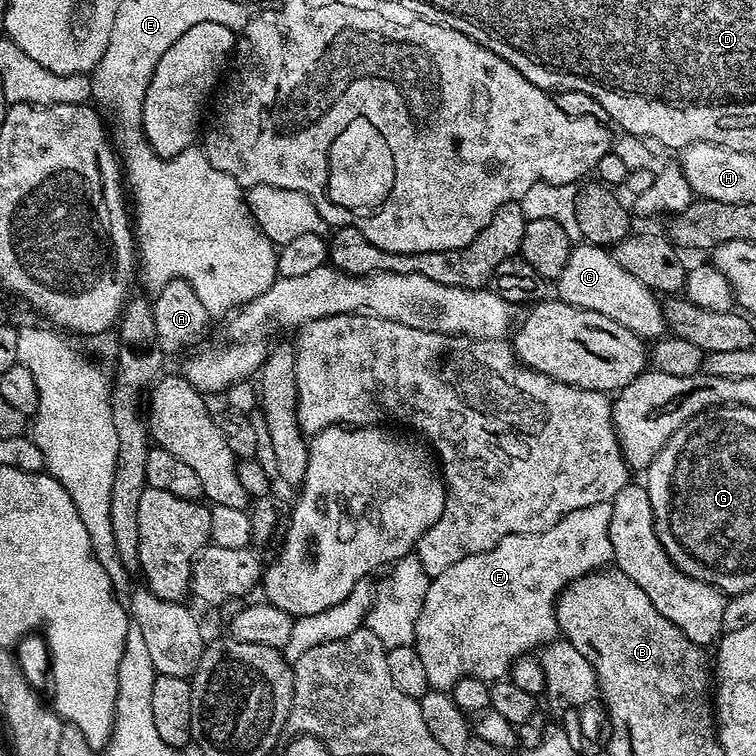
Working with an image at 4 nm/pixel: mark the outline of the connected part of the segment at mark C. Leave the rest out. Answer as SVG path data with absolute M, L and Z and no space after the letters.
M580 242L573 247L562 274L554 282L554 292L557 292L555 295L559 299L565 300L570 306L594 310L598 314L606 314L606 318L614 318L614 322L618 322L618 326L626 326L626 330L634 330L634 334L638 334L640 339L645 342L656 340L663 332L666 332L664 309L661 301L656 301L659 300L657 293L642 282L638 282L638 278L634 278L634 274L626 274L626 270L622 270L622 266L618 266L611 251L599 244Z

